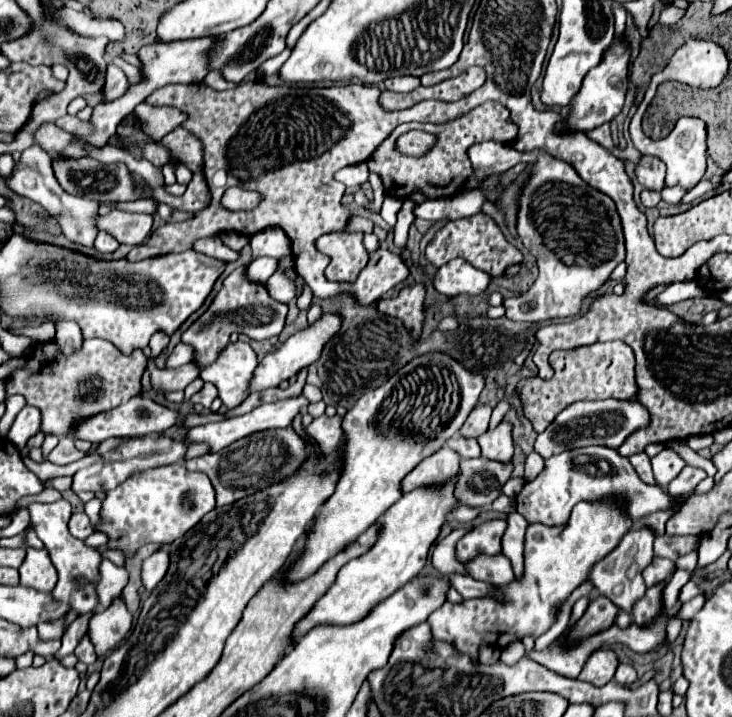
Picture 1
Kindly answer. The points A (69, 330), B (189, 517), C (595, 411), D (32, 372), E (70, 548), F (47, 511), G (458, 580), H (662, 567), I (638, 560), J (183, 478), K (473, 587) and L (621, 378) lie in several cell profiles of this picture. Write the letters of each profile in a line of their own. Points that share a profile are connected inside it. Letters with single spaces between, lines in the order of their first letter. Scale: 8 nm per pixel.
A
B J
C
D
E F
G K
H
I
L

